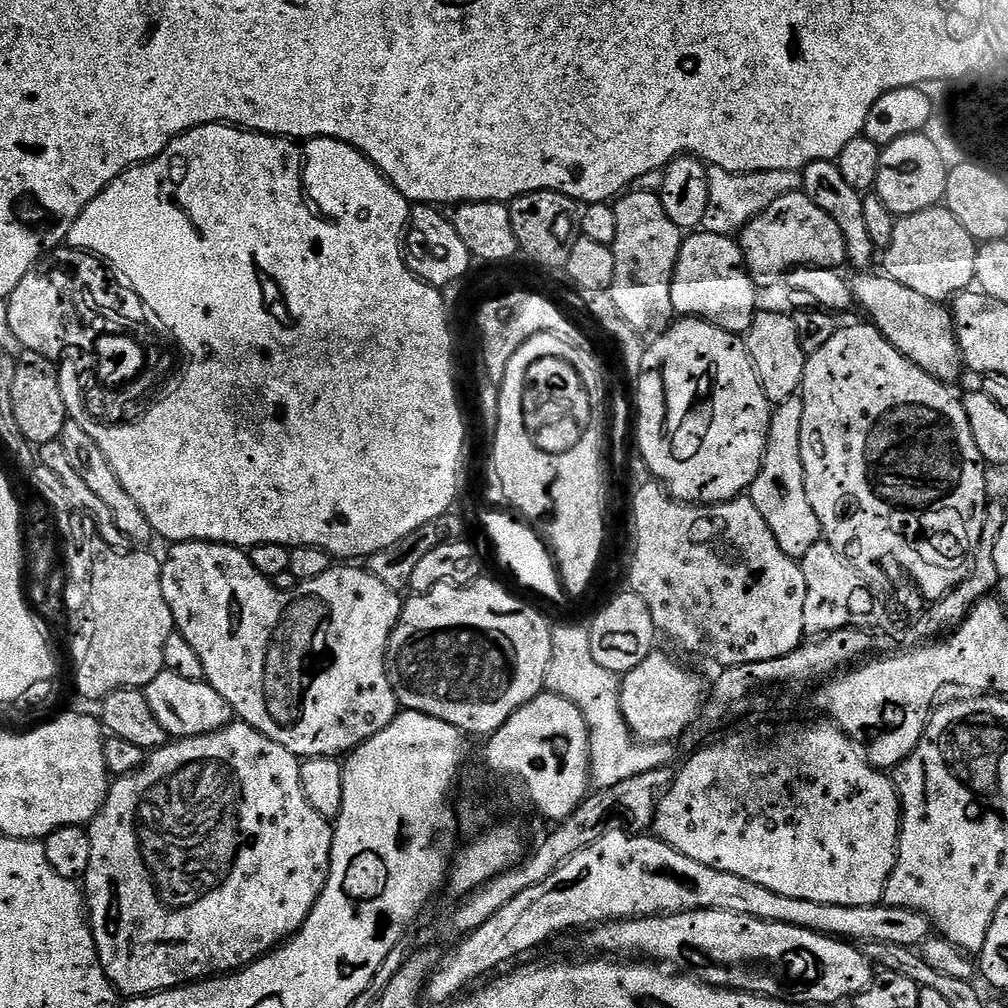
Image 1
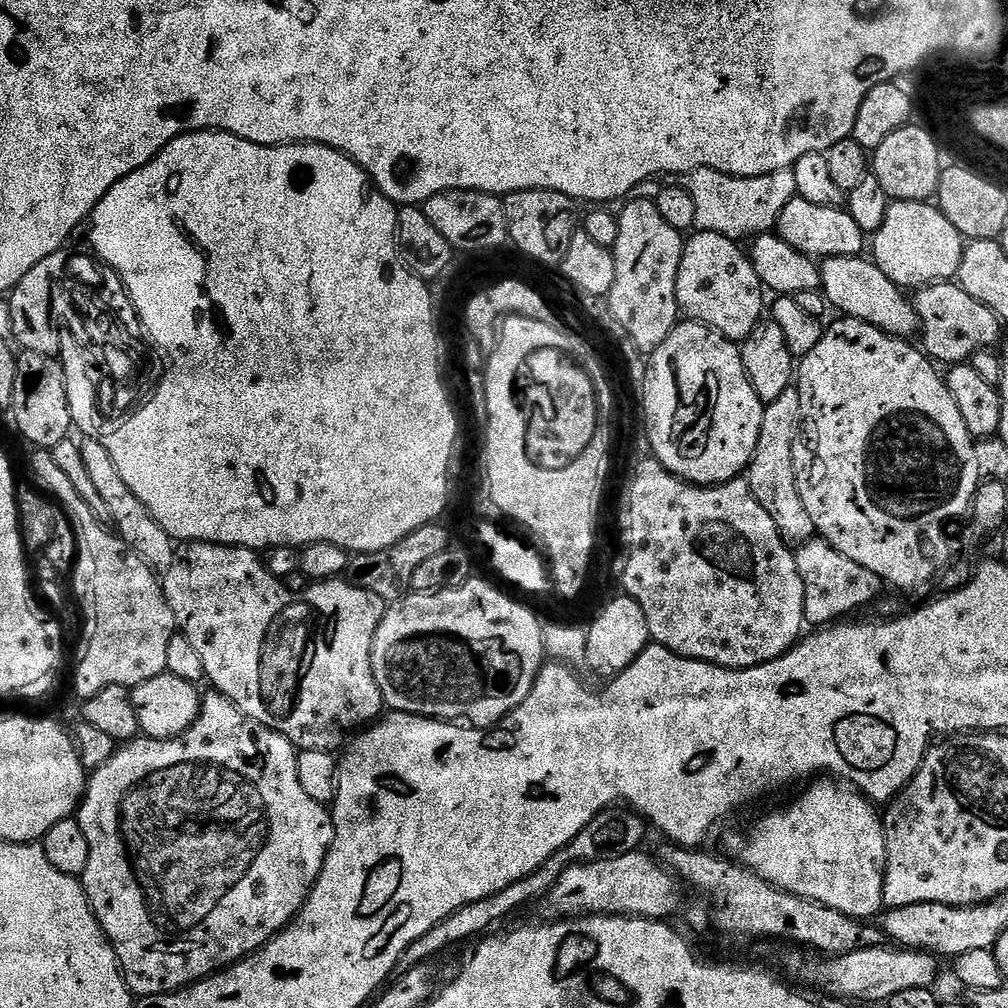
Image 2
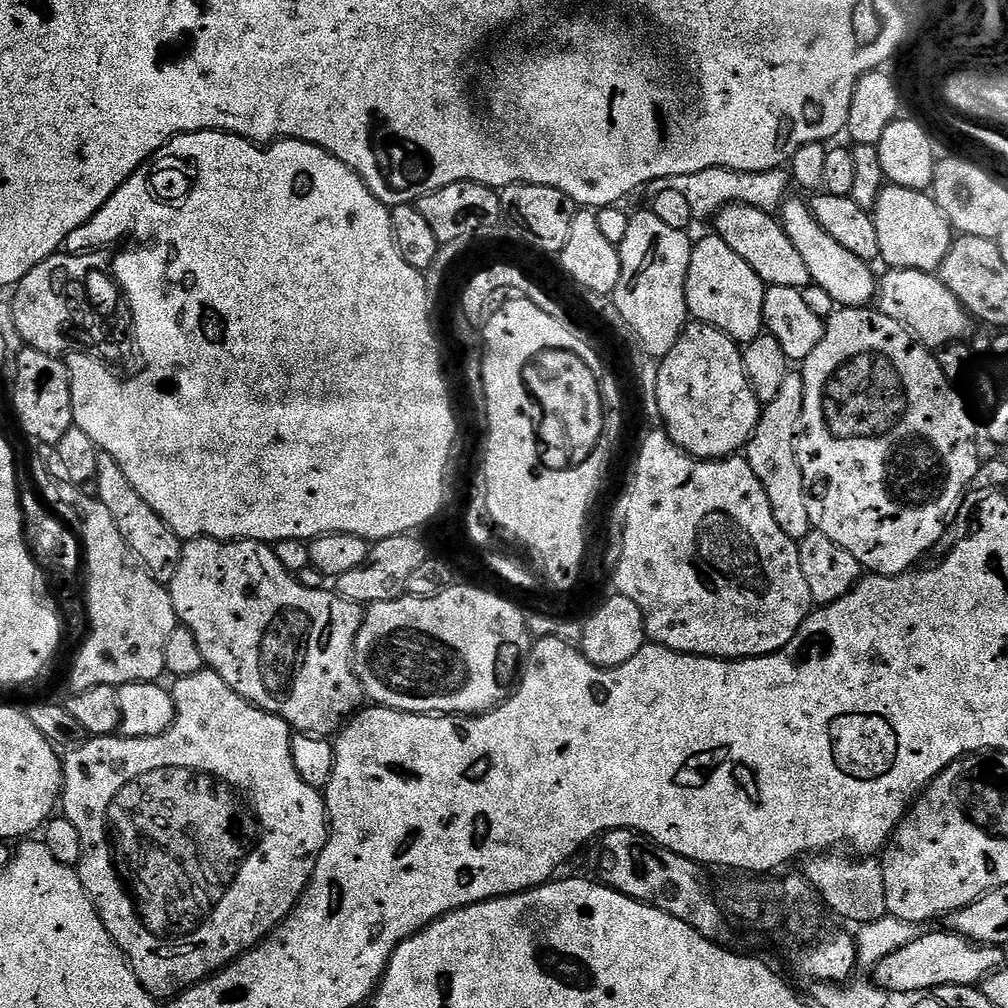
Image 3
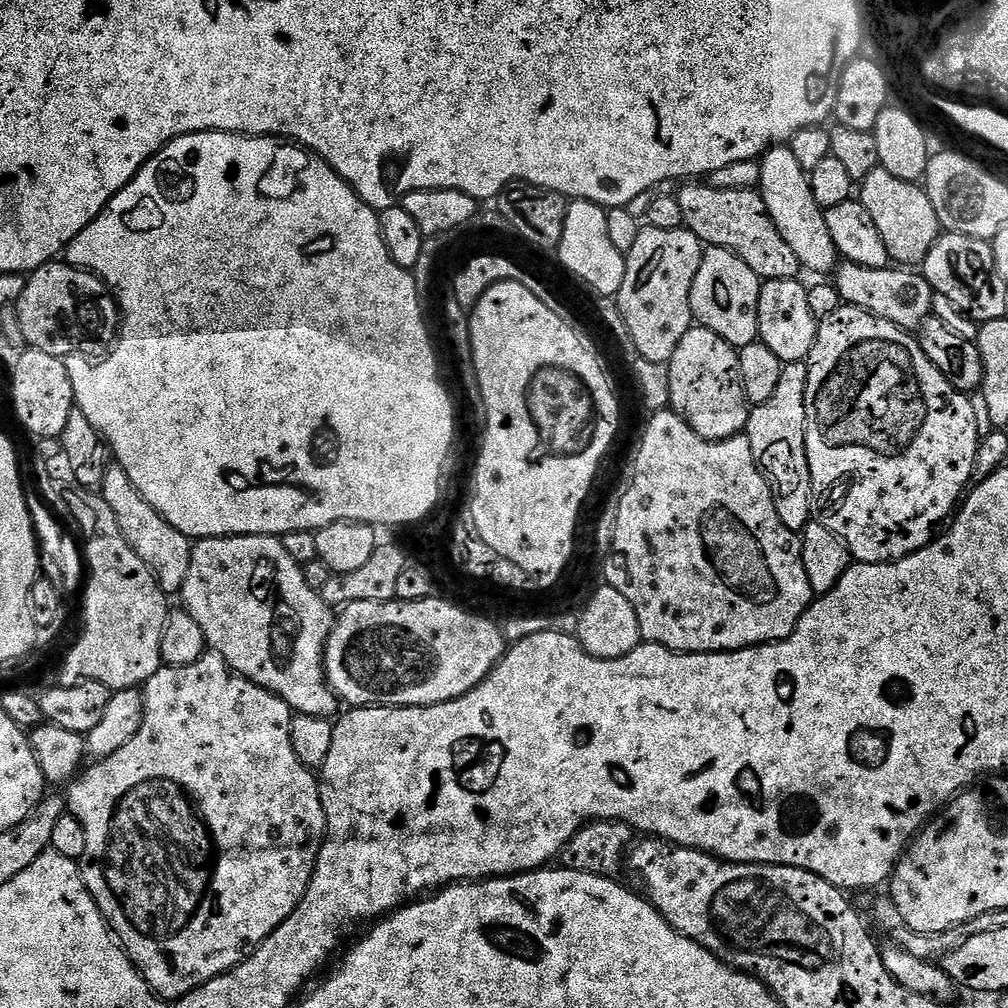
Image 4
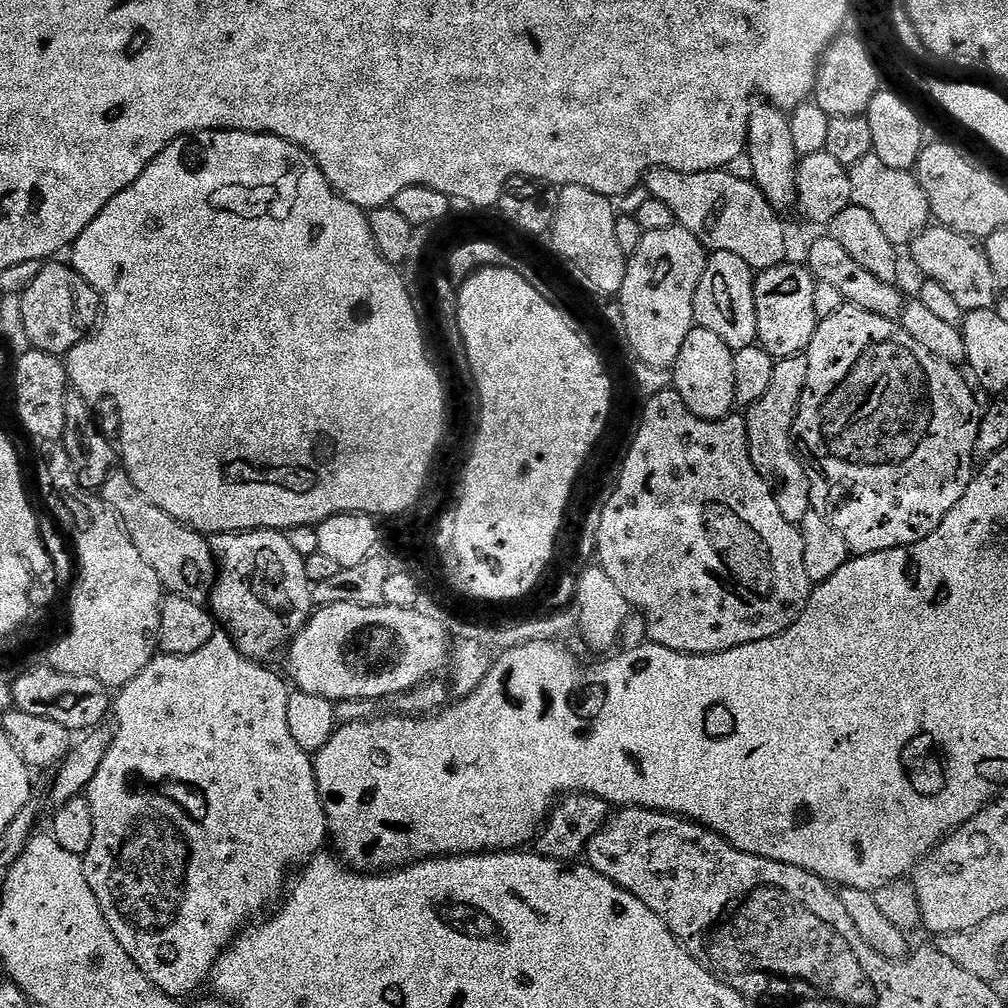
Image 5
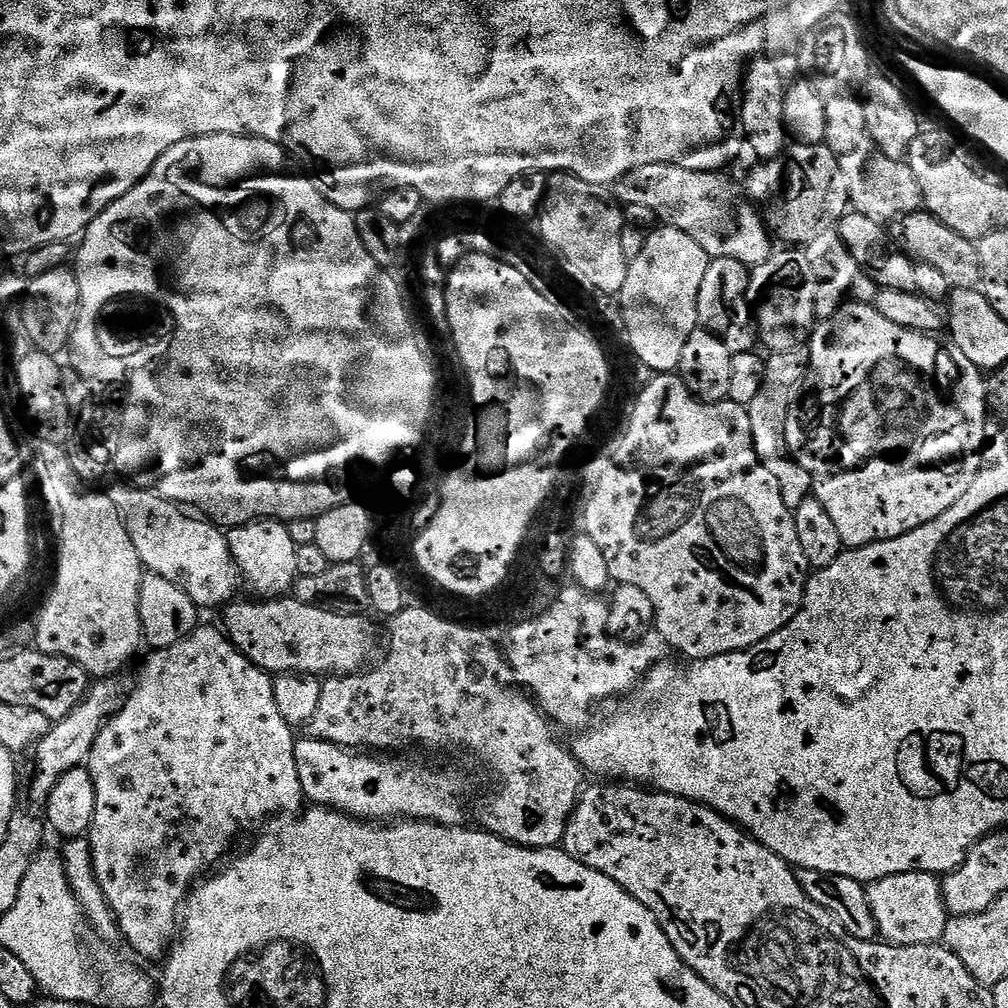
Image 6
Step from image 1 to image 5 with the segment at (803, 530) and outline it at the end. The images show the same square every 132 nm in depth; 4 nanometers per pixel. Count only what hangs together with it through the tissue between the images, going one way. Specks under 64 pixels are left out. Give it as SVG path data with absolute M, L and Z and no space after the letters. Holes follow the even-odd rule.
M807 355L788 356L785 360L776 360L774 378L770 378L770 390L766 390L766 394L762 394L762 398L758 398L758 402L754 402L746 412L750 458L756 469L764 475L764 479L771 484L772 491L776 494L778 510L782 510L782 518L786 518L794 525L799 525L800 520L814 504L810 472L794 447L792 435L796 411L800 405L802 390L806 386L807 373Z

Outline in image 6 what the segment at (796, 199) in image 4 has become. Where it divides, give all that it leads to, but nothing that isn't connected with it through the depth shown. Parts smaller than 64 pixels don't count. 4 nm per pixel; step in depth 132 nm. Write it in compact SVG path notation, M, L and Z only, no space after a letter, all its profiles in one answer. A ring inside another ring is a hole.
M761 54L751 61L744 69L744 82L740 98L740 113L747 147L757 157L757 161L773 160L779 156L789 143L788 128L784 124L786 114L786 79L780 68L768 54Z

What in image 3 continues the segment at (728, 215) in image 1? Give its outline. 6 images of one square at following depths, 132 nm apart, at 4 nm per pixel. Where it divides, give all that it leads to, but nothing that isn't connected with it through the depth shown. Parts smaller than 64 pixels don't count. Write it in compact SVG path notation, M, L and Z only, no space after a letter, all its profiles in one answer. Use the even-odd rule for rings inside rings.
M715 168L714 170L698 170L698 174L682 174L681 176L651 180L648 183L646 192L649 197L663 194L666 190L674 190L678 194L684 195L686 203L692 211L693 221L700 222L700 220L711 221L721 210L731 204L745 204L746 206L754 206L763 212L779 213L780 209L784 206L786 199L784 191L787 190L788 184L790 188L790 176L784 168L771 168L765 172L739 172L738 170L730 170L729 168Z

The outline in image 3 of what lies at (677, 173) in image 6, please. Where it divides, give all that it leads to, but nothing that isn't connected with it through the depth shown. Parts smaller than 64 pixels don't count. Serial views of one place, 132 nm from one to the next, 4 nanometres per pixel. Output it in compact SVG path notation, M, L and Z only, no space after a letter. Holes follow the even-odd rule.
M731 204L715 216L715 224L715 235L720 236L722 242L726 242L726 246L730 246L730 250L734 250L734 254L738 254L738 258L742 258L742 262L746 262L766 286L790 286L803 290L812 283L805 260L799 256L798 250L794 250L794 242L790 242L784 225L773 213L745 204Z

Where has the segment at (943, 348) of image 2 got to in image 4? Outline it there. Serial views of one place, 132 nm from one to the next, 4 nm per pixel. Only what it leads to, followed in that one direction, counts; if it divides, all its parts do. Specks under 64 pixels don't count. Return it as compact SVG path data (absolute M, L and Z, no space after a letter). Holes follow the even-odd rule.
M840 262L834 269L834 283L845 305L866 310L905 330L919 329L933 315L934 293L930 282L919 271L908 266L867 268L861 264Z

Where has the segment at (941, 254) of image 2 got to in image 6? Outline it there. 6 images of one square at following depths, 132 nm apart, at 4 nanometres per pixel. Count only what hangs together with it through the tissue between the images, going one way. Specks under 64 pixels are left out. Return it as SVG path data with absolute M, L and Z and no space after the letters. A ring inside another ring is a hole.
M865 146L858 150L850 150L850 154L840 157L842 174L846 174L846 182L850 186L850 204L855 211L866 214L866 218L874 218L881 222L899 221L911 212L921 211L924 199L922 190L918 190L918 178L914 178L914 170L904 160L886 158L882 150L874 146Z

